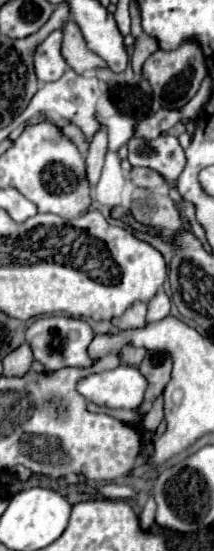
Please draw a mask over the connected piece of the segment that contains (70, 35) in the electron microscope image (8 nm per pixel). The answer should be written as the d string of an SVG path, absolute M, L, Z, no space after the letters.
M70 20L64 26L64 42L62 42L62 54L66 58L66 62L70 64L70 68L74 68L76 72L86 72L86 70L96 70L96 68L104 68L104 62L100 56L88 52L88 46L84 44L84 36L78 28L78 24L74 20Z

